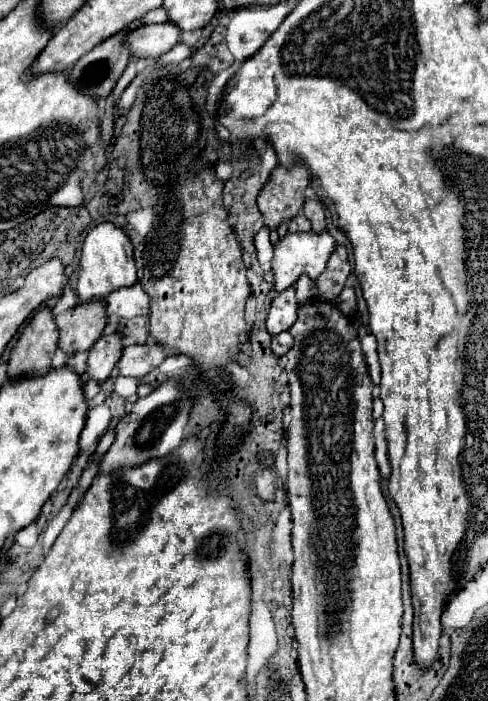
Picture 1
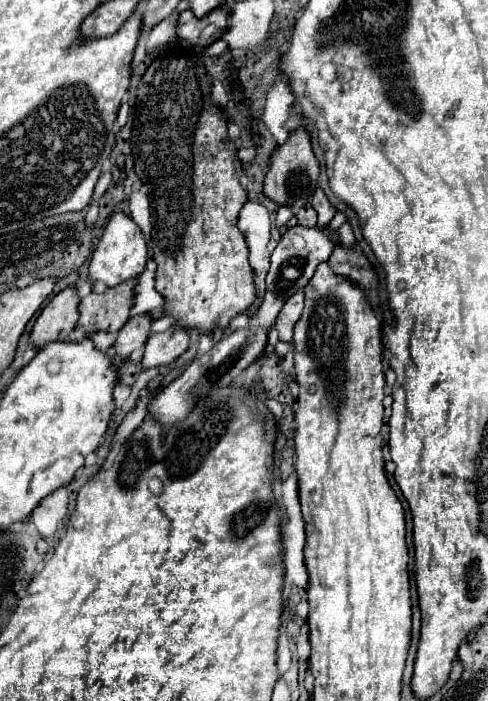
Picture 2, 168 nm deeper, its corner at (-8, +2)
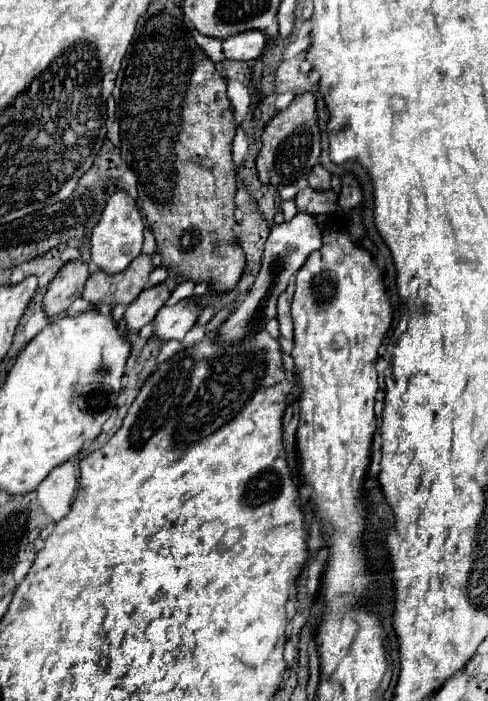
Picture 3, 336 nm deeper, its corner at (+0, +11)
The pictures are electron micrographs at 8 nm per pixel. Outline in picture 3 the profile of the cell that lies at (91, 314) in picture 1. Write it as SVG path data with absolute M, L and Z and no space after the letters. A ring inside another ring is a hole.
M139 255L131 265L117 275L105 275L97 271L91 275L83 289L83 299L91 303L91 307L99 305L129 305L143 291L145 281L153 269L151 255Z

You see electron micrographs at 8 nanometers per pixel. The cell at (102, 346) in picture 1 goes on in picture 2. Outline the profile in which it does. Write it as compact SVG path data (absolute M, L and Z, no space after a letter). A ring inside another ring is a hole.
M139 314L139 316L129 318L129 322L119 330L119 338L115 342L117 356L127 358L133 350L141 348L149 338L151 322L153 318L149 314Z

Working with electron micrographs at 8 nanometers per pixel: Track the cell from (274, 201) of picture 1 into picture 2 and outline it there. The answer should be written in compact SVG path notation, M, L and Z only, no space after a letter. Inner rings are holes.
M299 126L271 154L271 164L269 164L269 172L265 176L263 192L265 192L267 198L277 202L279 206L291 206L291 208L297 210L297 208L305 206L311 200L311 194L317 188L317 178L319 178L319 162L317 162L317 158L313 154L311 136L309 136L309 132L303 126Z

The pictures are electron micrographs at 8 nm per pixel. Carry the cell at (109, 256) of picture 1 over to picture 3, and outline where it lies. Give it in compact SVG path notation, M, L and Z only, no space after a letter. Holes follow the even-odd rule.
M119 191L113 197L109 197L99 223L93 227L91 235L91 261L107 275L121 273L123 269L129 267L129 263L141 253L143 245L143 217L135 205L135 201Z

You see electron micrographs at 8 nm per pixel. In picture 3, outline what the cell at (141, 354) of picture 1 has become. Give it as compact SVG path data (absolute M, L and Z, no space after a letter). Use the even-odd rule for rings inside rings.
M183 299L173 307L161 307L155 321L153 321L153 335L159 341L177 339L181 341L185 333L195 325L197 321L197 305L193 299Z

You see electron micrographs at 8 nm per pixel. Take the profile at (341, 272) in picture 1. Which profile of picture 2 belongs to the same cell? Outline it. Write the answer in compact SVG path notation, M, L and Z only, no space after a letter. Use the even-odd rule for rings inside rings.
M345 222L341 228L339 228L339 244L341 246L347 246L351 248L355 244L355 236L353 236L353 228L349 222Z

